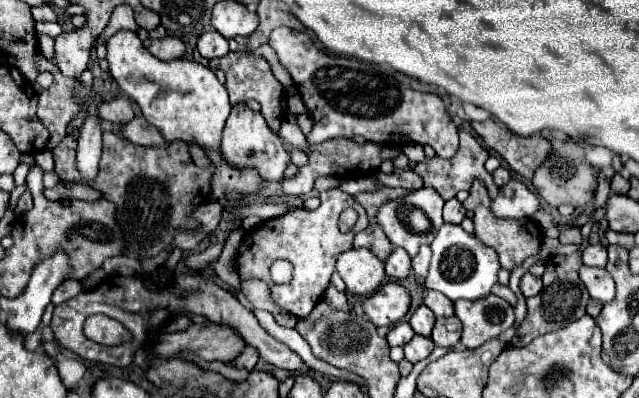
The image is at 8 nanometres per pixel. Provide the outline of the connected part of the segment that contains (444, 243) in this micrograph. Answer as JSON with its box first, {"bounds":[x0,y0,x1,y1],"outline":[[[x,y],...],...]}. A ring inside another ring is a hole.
{"bounds":[425,224,499,300],"outline":[[[443,224],[431,242],[433,258],[429,266],[429,274],[425,278],[425,286],[429,290],[437,290],[445,294],[449,300],[475,300],[481,296],[487,296],[497,282],[499,272],[499,258],[497,252],[483,242],[479,242],[473,234],[467,234],[461,226],[455,224]]]}

